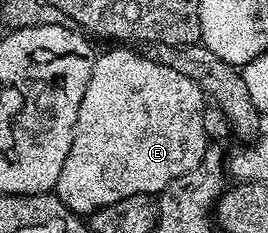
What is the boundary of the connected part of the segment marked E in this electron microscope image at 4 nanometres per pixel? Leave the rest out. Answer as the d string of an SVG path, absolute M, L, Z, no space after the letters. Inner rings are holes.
M113 46L110 52L105 52L96 57L91 70L91 82L87 82L87 94L83 94L83 102L79 102L79 118L75 118L75 134L71 142L71 150L67 150L67 162L63 162L63 170L59 170L55 195L68 206L73 212L78 214L88 214L99 210L103 206L111 206L111 202L119 202L136 192L146 194L160 194L163 189L175 178L195 170L195 166L201 164L205 156L207 147L207 137L203 128L205 119L204 110L207 105L205 95L191 82L191 78L183 78L183 74L178 74L176 70L171 70L154 60L148 60L140 51L128 52L128 47Z

